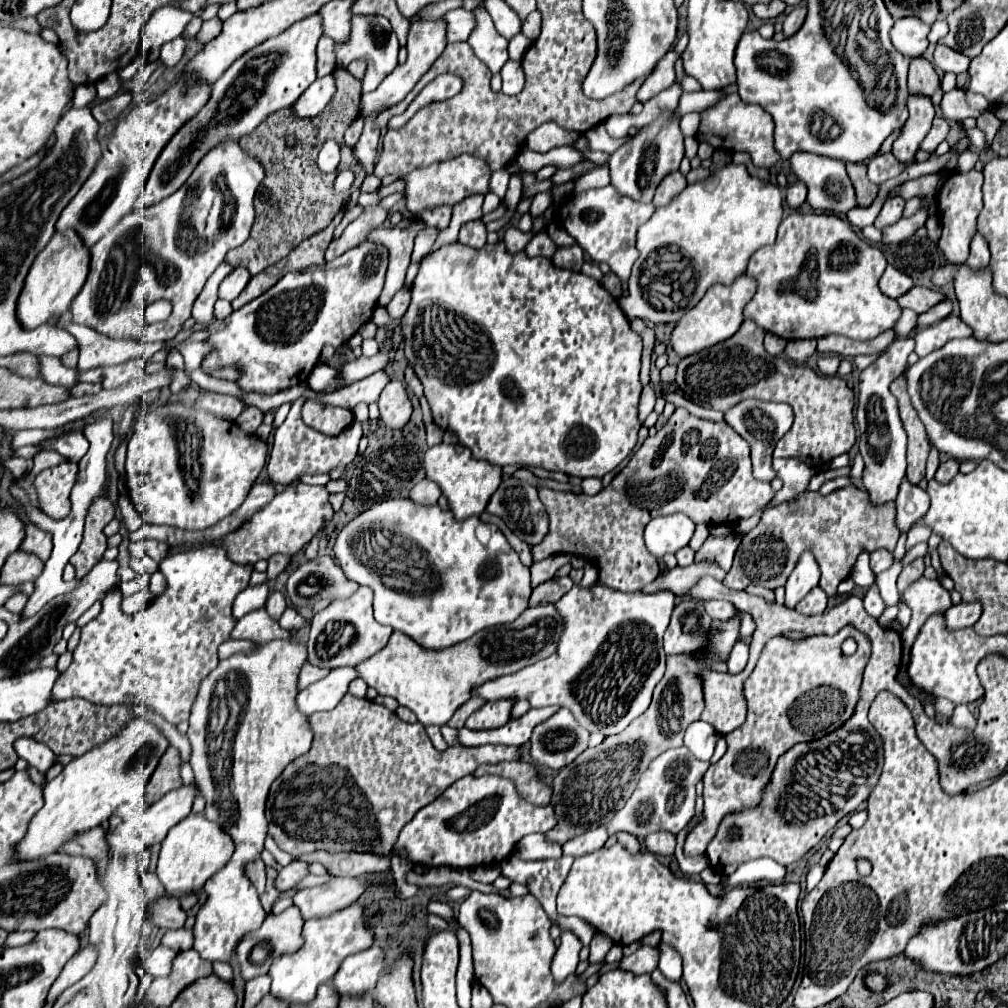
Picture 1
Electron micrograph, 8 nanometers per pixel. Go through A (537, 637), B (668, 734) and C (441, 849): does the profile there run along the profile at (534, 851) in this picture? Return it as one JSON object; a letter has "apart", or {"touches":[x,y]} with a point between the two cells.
{"A":"apart","B":{"touches":[552,841]},"C":{"touches":[525,836]}}

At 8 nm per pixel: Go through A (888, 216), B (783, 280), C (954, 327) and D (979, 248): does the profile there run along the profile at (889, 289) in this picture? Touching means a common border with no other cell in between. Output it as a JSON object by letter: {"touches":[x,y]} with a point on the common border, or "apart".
{"A":"apart","B":{"touches":[880,288]},"C":"apart","D":"apart"}

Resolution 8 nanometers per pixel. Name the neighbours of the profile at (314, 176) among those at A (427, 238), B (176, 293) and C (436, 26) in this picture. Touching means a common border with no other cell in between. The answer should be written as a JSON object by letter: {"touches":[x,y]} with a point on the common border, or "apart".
{"A":"apart","B":{"touches":[253,198]},"C":{"touches":[358,103]}}

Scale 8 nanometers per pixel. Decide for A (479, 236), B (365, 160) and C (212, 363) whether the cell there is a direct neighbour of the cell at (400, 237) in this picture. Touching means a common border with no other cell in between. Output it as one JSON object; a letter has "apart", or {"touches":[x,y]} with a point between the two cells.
{"A":"apart","B":"apart","C":{"touches":[384,277]}}

